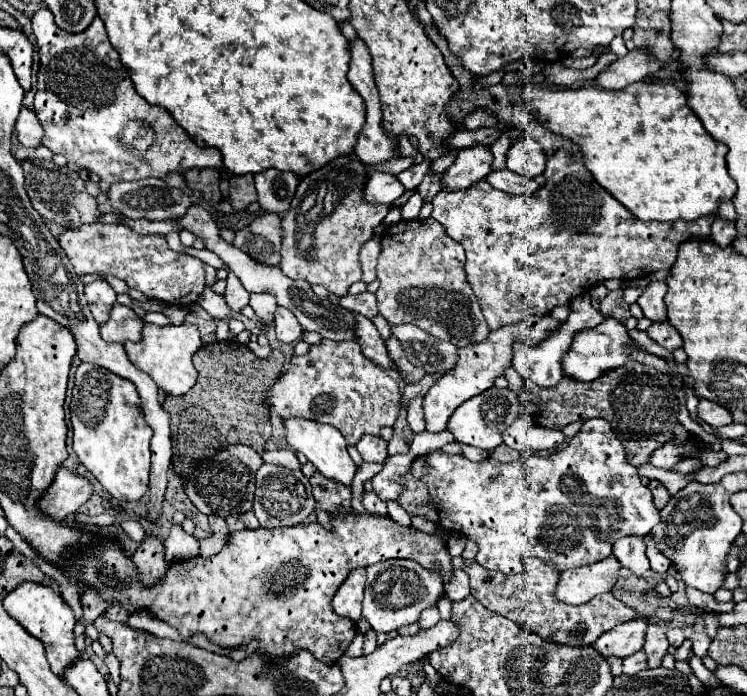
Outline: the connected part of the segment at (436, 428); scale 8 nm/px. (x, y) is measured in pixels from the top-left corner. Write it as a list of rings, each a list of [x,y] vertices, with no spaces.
[[[532,315],[520,323],[508,325],[508,327],[500,327],[496,331],[492,331],[482,343],[472,343],[466,345],[462,349],[458,349],[458,361],[456,365],[446,371],[426,393],[424,397],[424,419],[426,419],[426,429],[432,433],[440,433],[446,429],[446,423],[450,419],[450,415],[454,413],[454,409],[458,405],[462,405],[464,401],[472,399],[474,395],[484,393],[486,389],[490,389],[494,385],[494,379],[504,375],[504,371],[512,365],[512,345],[514,341],[522,341],[526,345],[538,345],[542,343],[550,333],[554,333],[558,327],[562,325],[562,321],[554,319],[552,315]]]

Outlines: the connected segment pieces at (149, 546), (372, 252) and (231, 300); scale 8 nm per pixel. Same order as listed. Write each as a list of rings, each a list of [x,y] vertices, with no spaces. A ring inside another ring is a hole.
[[[154,535],[146,537],[140,543],[140,547],[132,555],[132,559],[140,571],[140,581],[146,587],[156,585],[168,569],[168,563],[164,559],[164,541],[160,537],[154,537]]]
[[[366,241],[359,254],[360,265],[362,265],[362,281],[370,283],[377,278],[376,261],[381,251],[380,241]]]
[[[230,271],[230,273],[228,273],[228,279],[226,279],[226,291],[224,291],[226,305],[228,305],[232,311],[240,311],[242,307],[248,305],[248,297],[250,297],[250,293],[242,287],[240,279]]]

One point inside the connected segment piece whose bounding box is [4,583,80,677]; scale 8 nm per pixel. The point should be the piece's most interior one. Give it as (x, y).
(37, 608)

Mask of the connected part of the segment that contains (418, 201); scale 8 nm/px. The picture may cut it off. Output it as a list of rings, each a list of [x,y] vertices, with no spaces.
[[[414,193],[410,199],[408,199],[408,203],[400,209],[402,211],[402,219],[404,221],[412,221],[412,219],[418,219],[418,213],[420,213],[420,207],[422,207],[422,197],[420,197],[420,193]]]

